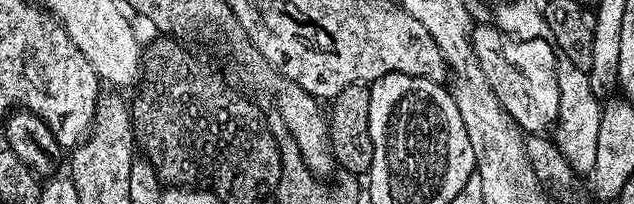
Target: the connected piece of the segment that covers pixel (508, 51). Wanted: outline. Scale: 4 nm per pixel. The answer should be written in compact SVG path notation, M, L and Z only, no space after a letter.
M491 23L476 24L469 40L479 59L479 66L485 71L497 95L499 105L514 118L516 126L529 135L546 134L559 117L556 46L547 39L539 41L538 36L520 39Z

